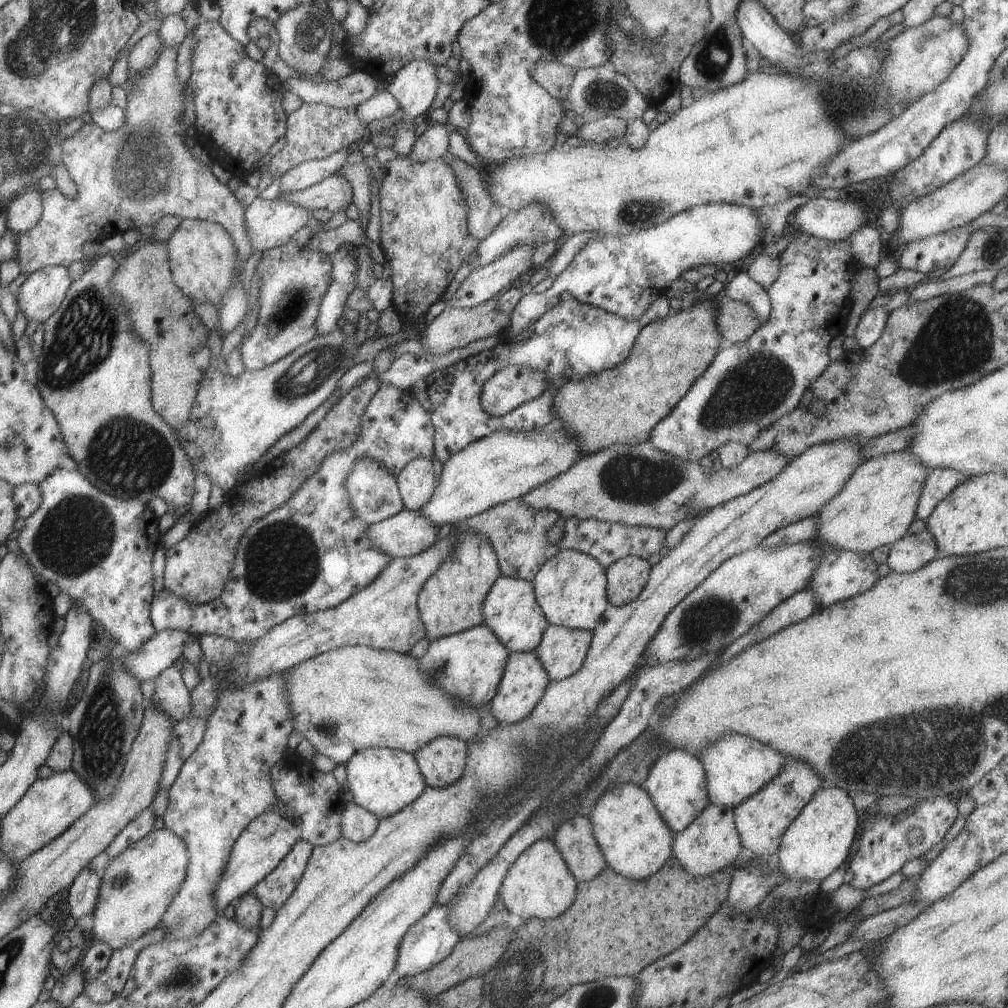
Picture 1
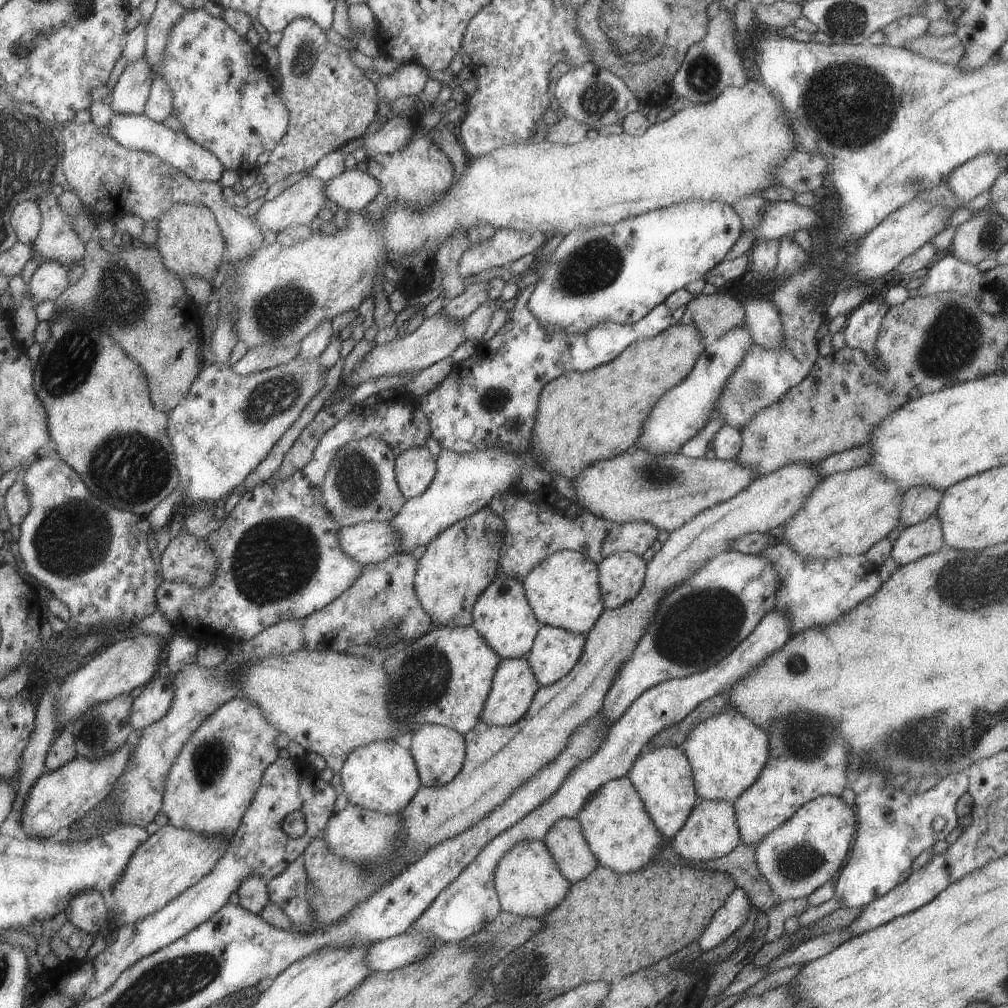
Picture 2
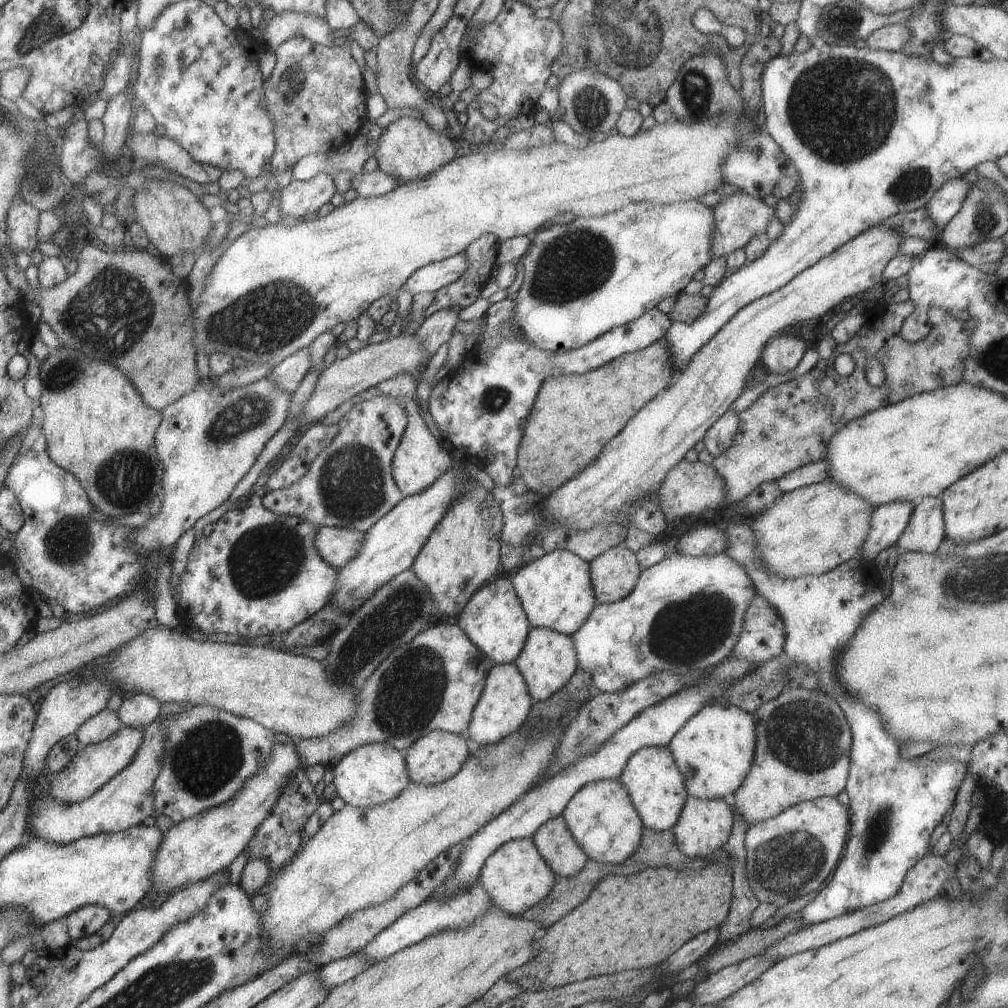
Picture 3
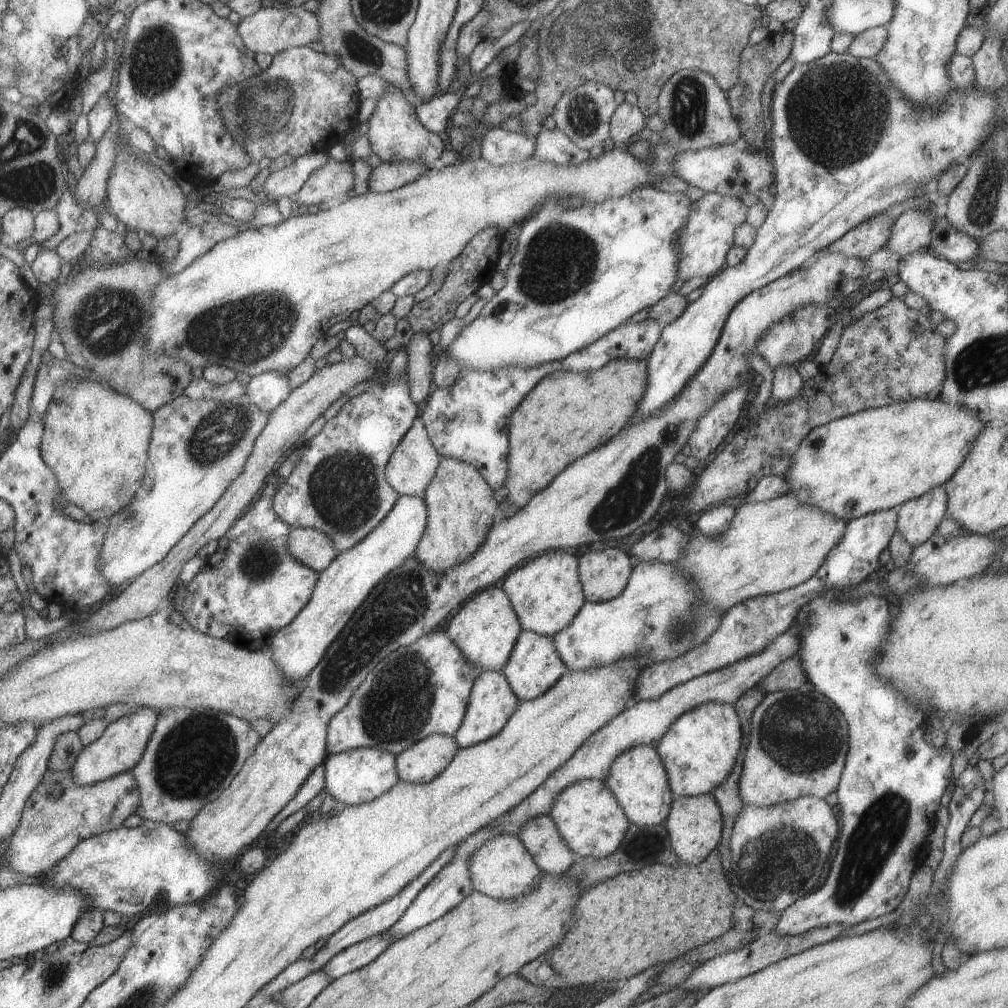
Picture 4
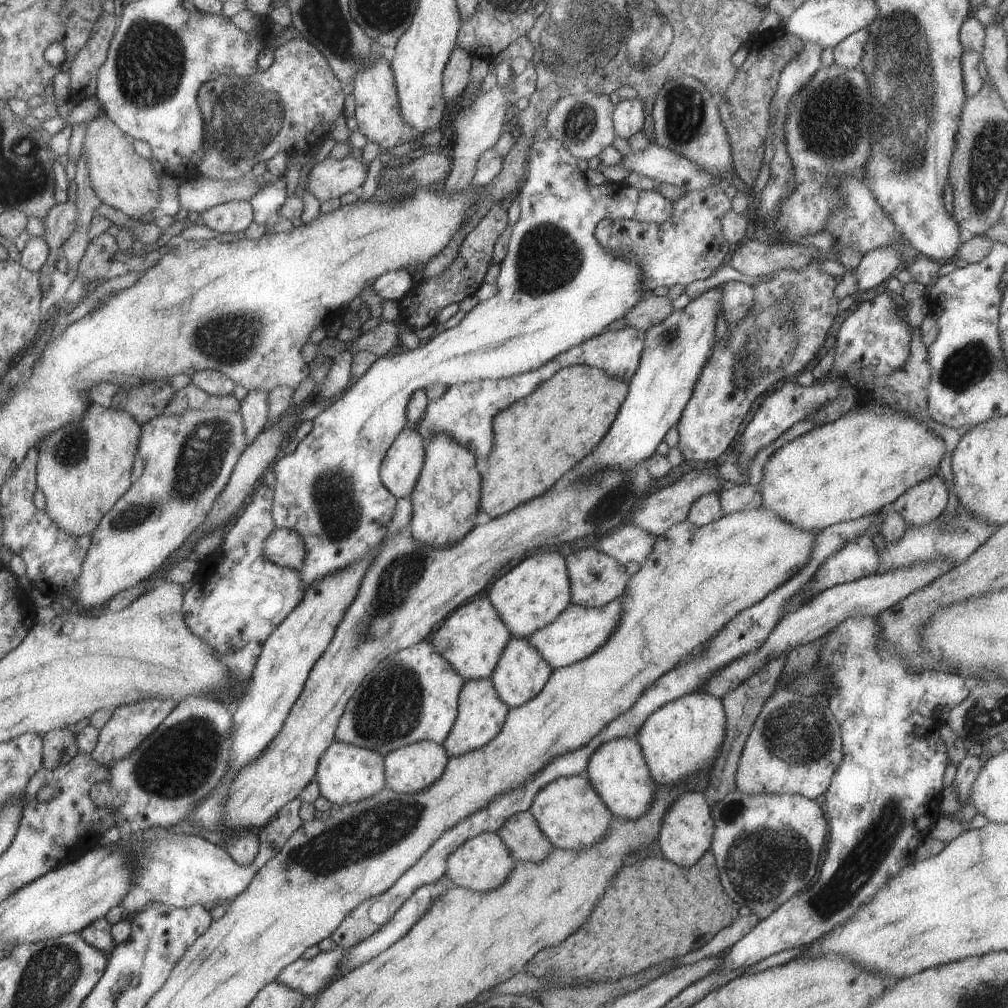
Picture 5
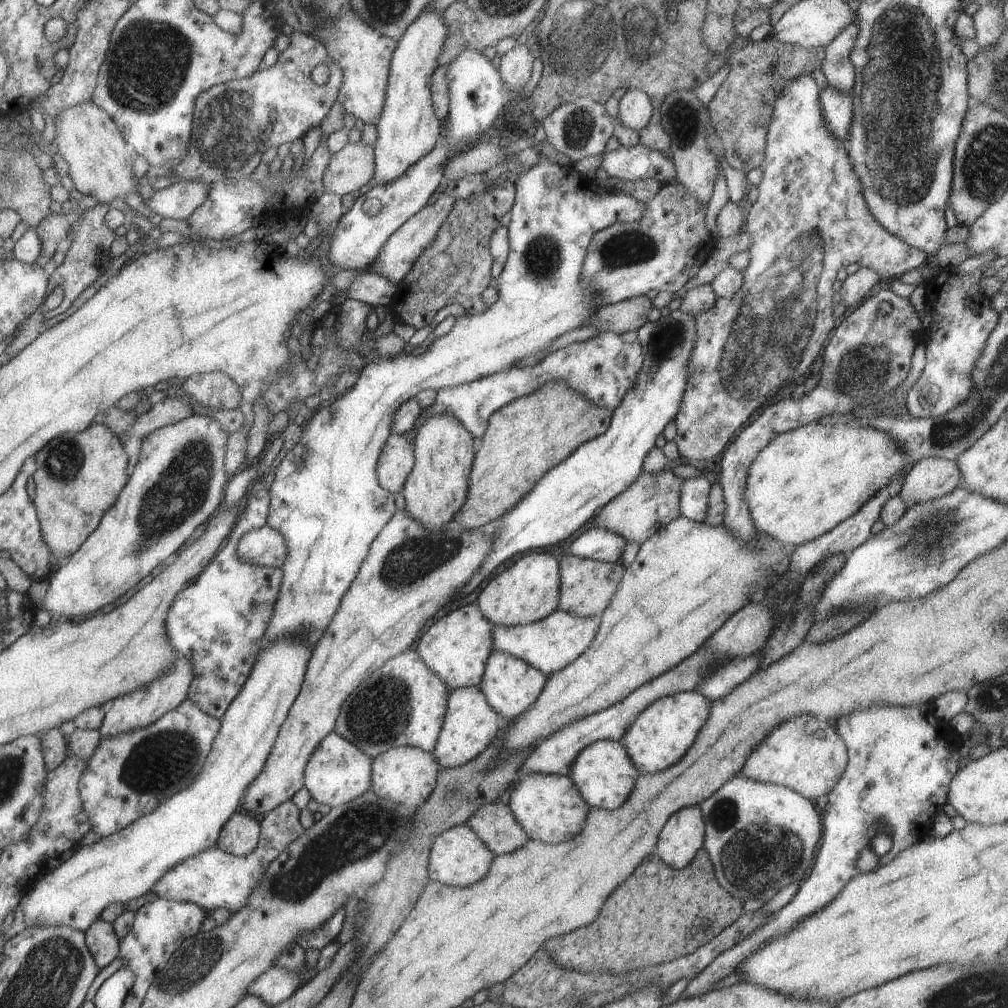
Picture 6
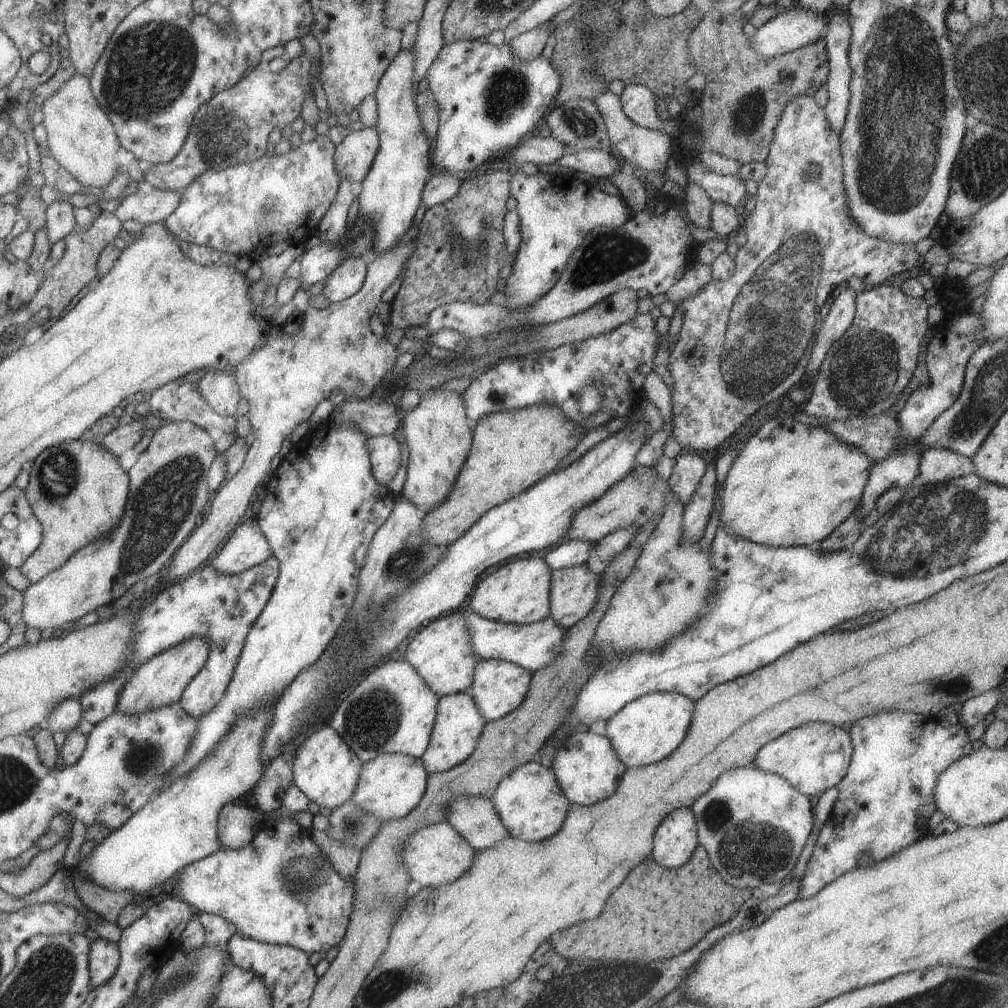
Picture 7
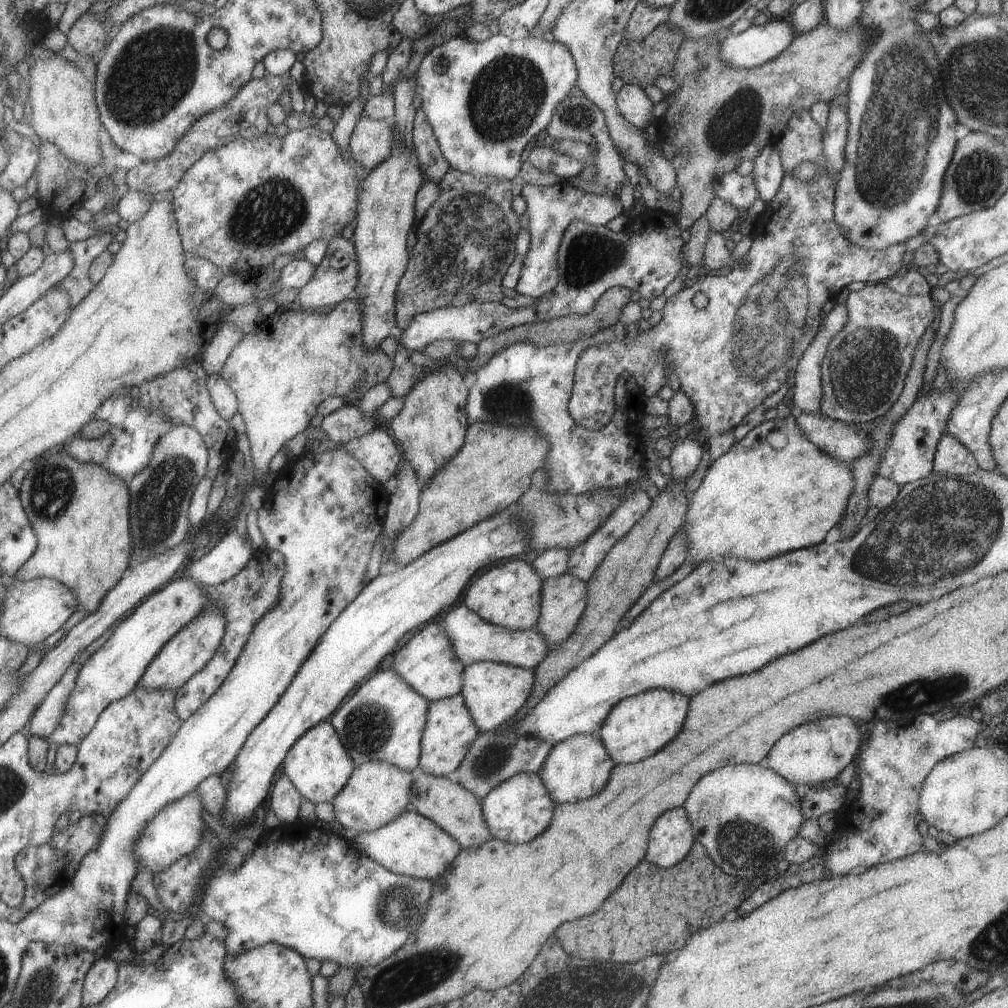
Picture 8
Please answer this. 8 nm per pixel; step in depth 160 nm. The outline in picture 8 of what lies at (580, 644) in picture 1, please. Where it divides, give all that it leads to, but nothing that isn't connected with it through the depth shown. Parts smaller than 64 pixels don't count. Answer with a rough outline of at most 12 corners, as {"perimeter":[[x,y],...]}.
{"perimeter":[[464,666],[460,696],[478,732],[513,718],[533,690],[529,668]]}

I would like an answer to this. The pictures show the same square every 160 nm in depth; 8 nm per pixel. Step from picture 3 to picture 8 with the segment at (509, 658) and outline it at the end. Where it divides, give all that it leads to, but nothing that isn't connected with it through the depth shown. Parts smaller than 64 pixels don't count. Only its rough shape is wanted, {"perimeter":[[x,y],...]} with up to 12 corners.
{"perimeter":[[437,622],[391,668],[428,703],[460,694],[464,666]]}

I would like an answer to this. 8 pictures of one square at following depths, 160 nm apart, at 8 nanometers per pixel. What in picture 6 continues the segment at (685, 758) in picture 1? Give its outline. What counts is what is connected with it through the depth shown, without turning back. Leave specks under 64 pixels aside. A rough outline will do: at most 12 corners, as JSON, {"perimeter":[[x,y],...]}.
{"perimeter":[[619,741],[576,754],[568,775],[585,804],[613,810],[638,773]]}

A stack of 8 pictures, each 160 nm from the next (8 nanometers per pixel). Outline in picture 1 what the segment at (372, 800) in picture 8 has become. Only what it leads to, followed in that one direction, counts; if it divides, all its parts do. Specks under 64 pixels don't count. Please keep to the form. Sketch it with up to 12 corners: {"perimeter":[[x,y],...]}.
{"perimeter":[[435,737],[414,753],[427,787],[452,785],[467,743]]}

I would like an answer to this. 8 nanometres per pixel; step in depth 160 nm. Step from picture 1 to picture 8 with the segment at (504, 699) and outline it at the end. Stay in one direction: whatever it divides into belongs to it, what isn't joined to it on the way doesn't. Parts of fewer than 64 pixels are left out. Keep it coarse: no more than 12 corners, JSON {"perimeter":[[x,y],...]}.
{"perimeter":[[460,694],[429,703],[419,768],[446,777],[479,732]]}

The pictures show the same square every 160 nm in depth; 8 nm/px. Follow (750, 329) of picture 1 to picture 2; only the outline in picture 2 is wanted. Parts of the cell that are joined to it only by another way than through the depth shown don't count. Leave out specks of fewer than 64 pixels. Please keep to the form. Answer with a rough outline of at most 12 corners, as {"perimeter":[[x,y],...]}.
{"perimeter":[[719,289],[683,309],[705,336],[744,324],[744,308]]}

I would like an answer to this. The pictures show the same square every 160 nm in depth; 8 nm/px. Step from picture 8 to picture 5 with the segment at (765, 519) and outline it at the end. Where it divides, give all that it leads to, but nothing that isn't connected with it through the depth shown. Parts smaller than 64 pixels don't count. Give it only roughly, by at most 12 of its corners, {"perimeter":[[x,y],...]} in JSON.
{"perimeter":[[847,413],[776,450],[761,506],[799,529],[873,515],[939,470],[910,413]]}

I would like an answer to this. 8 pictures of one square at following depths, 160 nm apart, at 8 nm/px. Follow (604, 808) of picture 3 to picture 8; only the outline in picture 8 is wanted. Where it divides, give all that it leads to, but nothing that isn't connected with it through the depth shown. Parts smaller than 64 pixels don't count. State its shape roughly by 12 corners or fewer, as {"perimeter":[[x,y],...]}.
{"perimeter":[[515,774],[481,801],[491,839],[529,842],[551,822],[538,774]]}

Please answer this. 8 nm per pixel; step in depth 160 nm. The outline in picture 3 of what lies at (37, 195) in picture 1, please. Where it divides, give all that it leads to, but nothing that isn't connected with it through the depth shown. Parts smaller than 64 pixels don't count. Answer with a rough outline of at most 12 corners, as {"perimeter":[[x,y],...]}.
{"perimeter":[[14,201],[6,213],[12,247],[30,254],[38,244],[33,206]]}

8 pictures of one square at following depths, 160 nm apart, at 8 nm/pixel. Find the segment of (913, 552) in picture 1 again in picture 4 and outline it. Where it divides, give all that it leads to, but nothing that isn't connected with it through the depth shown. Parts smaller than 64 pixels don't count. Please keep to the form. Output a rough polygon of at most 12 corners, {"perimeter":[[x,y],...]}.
{"perimeter":[[935,487],[897,506],[896,531],[912,548],[945,517],[946,494]]}

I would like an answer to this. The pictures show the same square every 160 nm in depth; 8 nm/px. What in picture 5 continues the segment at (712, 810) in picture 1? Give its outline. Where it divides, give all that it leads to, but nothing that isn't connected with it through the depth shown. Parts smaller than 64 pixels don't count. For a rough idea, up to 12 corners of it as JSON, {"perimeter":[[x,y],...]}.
{"perimeter":[[683,791],[656,838],[689,868],[710,850],[714,820],[702,791]]}

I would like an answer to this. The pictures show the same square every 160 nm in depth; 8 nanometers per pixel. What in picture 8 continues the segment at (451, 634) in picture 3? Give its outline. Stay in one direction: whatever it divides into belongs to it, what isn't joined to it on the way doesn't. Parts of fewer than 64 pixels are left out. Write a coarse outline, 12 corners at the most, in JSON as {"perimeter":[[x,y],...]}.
{"perimeter":[[380,670],[327,719],[354,766],[418,766],[428,702]]}

